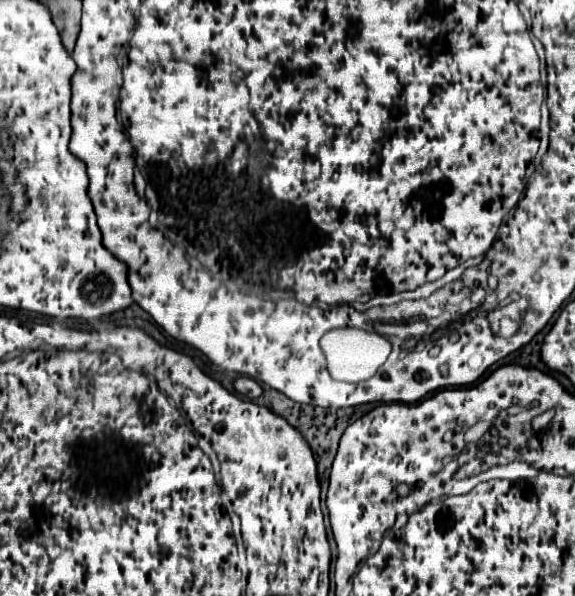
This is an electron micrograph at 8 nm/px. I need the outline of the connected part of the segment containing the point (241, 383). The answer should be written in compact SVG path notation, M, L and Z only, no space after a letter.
M241 376L241 378L237 378L235 380L235 390L239 392L239 394L243 394L243 396L247 396L249 400L255 400L255 398L259 398L261 396L261 386L259 386L259 382L255 382L253 378L247 378L247 376Z

